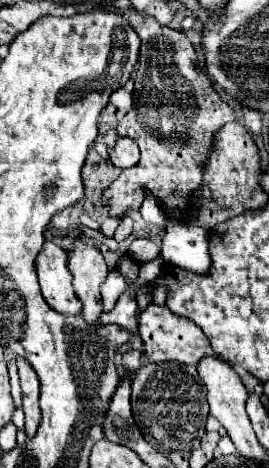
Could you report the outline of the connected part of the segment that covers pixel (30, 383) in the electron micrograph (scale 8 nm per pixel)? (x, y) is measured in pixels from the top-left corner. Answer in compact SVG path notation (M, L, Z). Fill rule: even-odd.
M18 359L18 373L20 373L20 385L22 385L22 409L26 415L26 437L32 439L38 431L38 423L40 423L40 405L38 405L38 397L40 397L40 383L38 377L34 373L34 369L24 361Z

